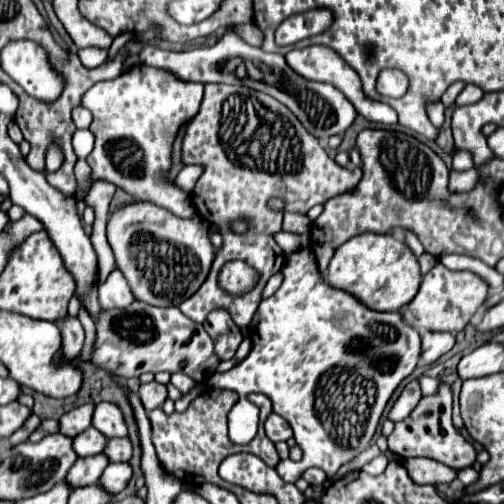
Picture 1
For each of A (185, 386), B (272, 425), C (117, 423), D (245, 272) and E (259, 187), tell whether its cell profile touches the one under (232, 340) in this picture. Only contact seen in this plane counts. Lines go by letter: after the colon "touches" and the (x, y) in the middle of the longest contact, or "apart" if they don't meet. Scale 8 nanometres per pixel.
A: apart
B: apart
C: apart
D: apart
E: touches (228, 316)

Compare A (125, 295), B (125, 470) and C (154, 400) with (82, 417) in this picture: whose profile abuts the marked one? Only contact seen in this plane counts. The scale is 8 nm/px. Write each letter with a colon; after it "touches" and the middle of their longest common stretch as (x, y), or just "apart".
A: apart
B: apart
C: apart

